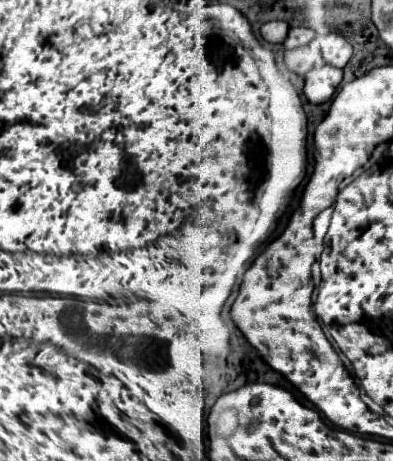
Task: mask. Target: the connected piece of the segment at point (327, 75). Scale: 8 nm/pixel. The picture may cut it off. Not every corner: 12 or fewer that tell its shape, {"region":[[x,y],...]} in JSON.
{"region":[[319,64],[307,72],[303,92],[311,104],[335,94],[343,70]]}

